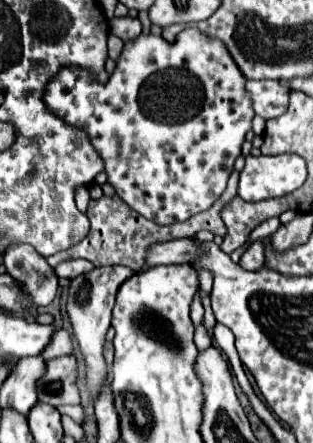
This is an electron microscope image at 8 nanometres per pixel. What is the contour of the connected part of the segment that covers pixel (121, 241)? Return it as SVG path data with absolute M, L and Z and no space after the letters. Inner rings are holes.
M232 171L230 179L228 179L228 187L224 191L224 195L206 211L198 213L198 215L192 215L188 221L184 223L172 223L172 225L158 225L154 221L148 221L144 219L142 215L138 215L136 211L132 211L118 195L114 197L100 197L100 199L92 199L90 205L88 205L88 219L90 219L90 233L74 247L70 247L68 251L60 251L52 257L48 257L48 263L52 267L56 267L58 263L66 261L66 259L88 259L94 267L100 267L100 265L124 265L124 267L130 267L134 271L140 271L142 265L144 265L144 257L146 257L146 249L152 245L152 243L160 243L160 241L172 241L172 239L182 239L194 236L198 231L202 229L208 229L216 235L224 238L226 234L226 227L221 219L220 212L222 207L226 205L226 201L232 201L238 193L238 171Z

